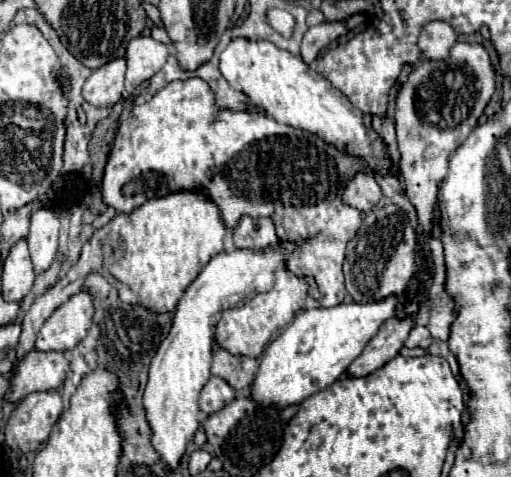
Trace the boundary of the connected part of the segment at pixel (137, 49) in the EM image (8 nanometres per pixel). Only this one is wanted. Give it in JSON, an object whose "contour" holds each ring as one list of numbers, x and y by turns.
{"contour":[[138,36,130,40,126,50,126,94,132,94,142,82,150,80,166,64,168,54,168,46,150,36]]}

